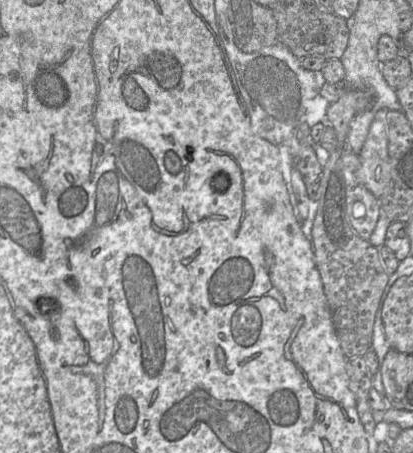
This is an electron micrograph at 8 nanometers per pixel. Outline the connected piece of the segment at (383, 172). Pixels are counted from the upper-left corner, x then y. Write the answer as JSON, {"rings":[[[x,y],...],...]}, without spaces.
{"rings":[[[381,109],[376,113],[364,145],[358,154],[360,168],[357,178],[377,198],[382,196],[390,177],[388,125],[385,121],[387,111]]]}

